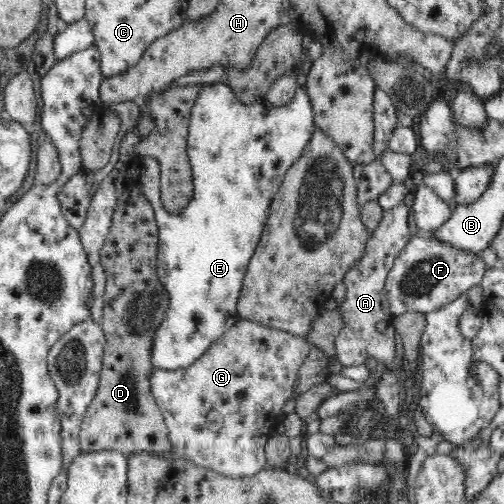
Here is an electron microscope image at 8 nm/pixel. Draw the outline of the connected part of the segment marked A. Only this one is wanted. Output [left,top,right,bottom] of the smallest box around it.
[334,203,412,367]

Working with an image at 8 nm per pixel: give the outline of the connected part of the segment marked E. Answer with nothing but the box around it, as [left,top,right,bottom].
[136,82,315,370]

